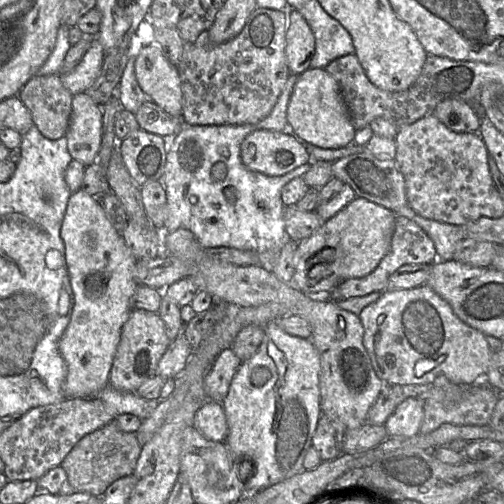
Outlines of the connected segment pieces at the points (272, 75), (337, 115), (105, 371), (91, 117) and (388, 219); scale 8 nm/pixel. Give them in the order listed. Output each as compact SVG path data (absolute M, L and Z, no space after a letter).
M256 9L241 32L218 45L210 43L208 30L195 42L184 42L178 63L184 125L256 124L269 115L290 75L285 55L287 15L281 10Z
M308 68L297 77L287 108L287 121L306 142L320 148L340 148L354 142L354 127L338 82L321 68Z
M79 189L68 200L66 212L60 229L64 242L65 258L74 304L69 323L59 341L59 351L66 363L67 373L62 384L65 398L96 396L109 384L109 372L120 339L121 328L131 310L132 296L139 285L134 278L137 258L127 247L122 237L107 218L99 197Z
M87 93L73 96L70 123L65 134L72 159L85 166L97 162L102 142L103 110Z
M357 197L311 236L298 241L293 285L303 293L331 292L340 282L371 273L389 252L396 214Z

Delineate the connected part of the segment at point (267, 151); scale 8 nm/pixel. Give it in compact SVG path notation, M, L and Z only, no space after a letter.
M256 130L247 135L240 155L249 170L268 176L283 176L311 159L292 134L273 130Z

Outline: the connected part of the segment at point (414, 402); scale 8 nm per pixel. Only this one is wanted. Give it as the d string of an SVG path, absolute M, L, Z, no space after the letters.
M409 393L387 418L384 426L389 437L412 437L420 432L424 417L423 400Z

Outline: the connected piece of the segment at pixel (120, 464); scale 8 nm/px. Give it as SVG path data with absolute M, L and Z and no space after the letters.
M112 420L83 436L65 456L60 466L75 492L101 497L112 482L133 473L141 447L135 432L122 431L115 420Z

